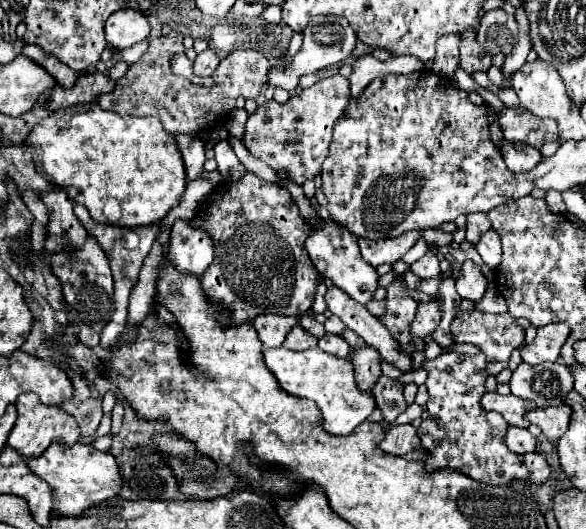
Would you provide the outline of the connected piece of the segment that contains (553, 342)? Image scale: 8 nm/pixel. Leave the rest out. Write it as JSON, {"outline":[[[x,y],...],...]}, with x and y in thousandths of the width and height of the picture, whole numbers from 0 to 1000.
{"outline":[[[947,609],[916,620],[916,635],[906,650],[896,650],[889,662],[892,684],[913,692],[920,684],[947,684],[954,677],[957,654],[971,635],[971,616],[964,609]]]}

